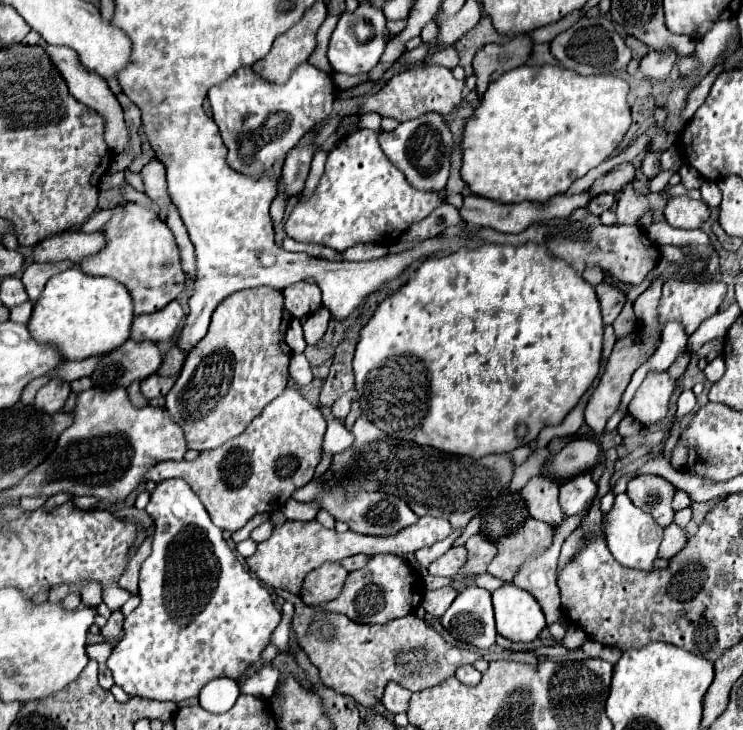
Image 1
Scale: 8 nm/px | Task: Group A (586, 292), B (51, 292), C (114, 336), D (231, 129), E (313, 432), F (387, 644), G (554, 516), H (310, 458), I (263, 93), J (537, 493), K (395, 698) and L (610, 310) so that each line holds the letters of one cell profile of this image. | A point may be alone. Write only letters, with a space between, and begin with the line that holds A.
A
B C
D I
E H
F
G J
K
L

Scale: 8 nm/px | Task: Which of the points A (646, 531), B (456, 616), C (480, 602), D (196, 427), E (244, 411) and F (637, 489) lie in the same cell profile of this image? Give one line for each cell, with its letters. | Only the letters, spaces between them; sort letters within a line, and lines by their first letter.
A
B C
D E
F

